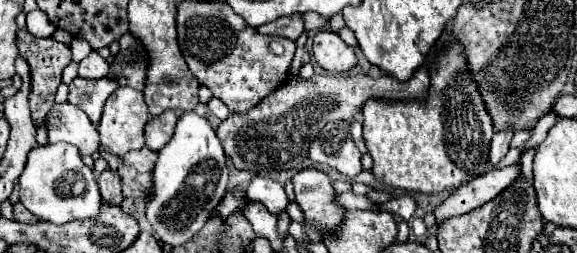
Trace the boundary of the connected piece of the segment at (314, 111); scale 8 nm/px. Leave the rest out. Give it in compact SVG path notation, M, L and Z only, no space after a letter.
M420 66L414 76L408 82L398 82L396 78L372 78L372 76L312 76L308 80L296 76L290 82L284 82L284 86L280 86L274 94L270 94L268 98L264 98L264 102L260 102L260 106L254 106L248 114L230 114L228 120L224 120L218 126L218 138L224 146L224 152L228 158L232 158L232 164L238 170L250 170L256 172L260 176L266 176L270 172L280 172L280 170L294 170L306 156L308 156L308 148L312 144L312 140L316 138L316 134L326 126L326 122L332 120L352 120L352 114L358 112L364 102L368 98L380 96L380 98L390 98L390 100L412 100L412 98L426 98L426 90L430 86L430 76L428 76L428 66Z

